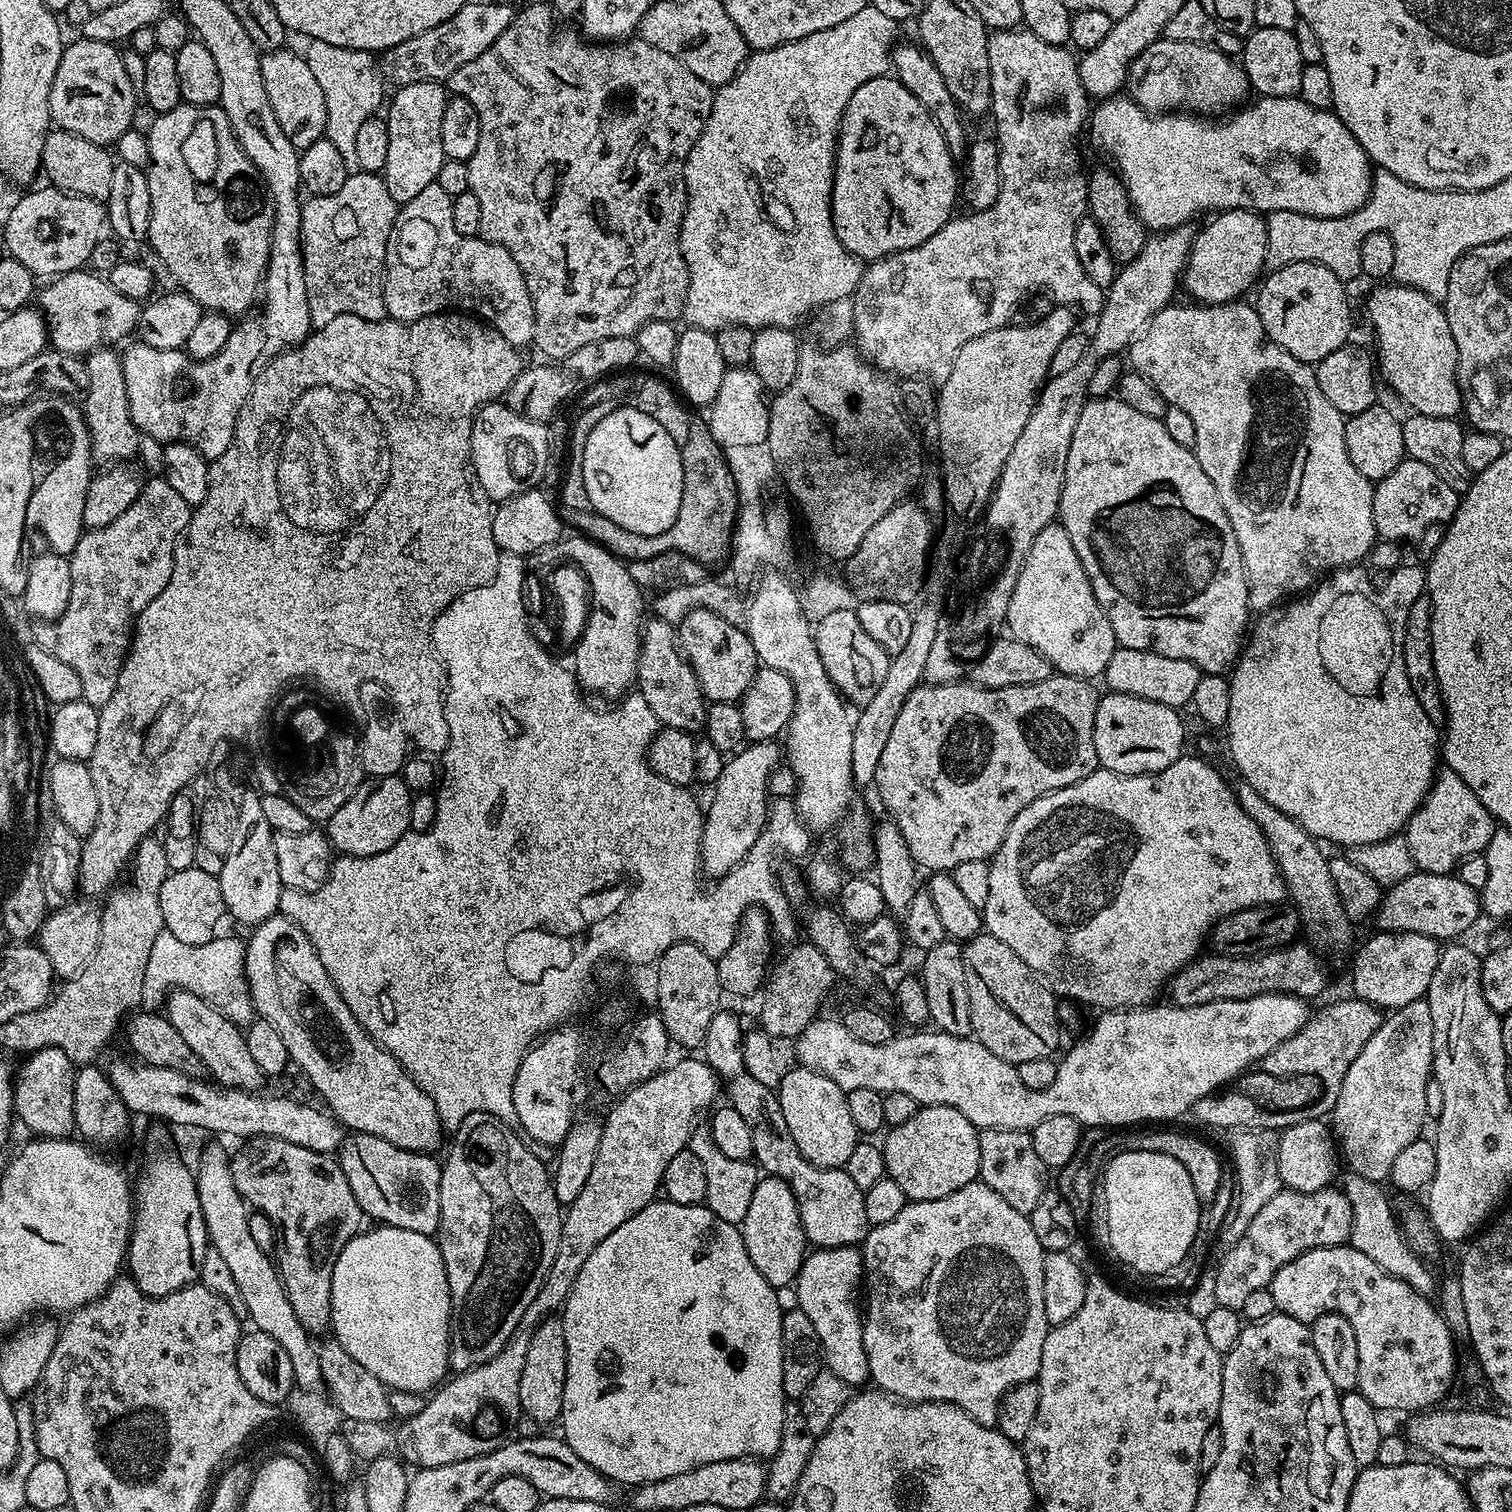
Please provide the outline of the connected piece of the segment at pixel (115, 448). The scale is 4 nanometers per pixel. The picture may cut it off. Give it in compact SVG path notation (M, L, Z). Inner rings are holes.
M96 349L85 357L90 385L82 398L84 422L91 435L93 457L102 464L126 462L137 454L141 433L129 416L126 380L121 355L113 349Z

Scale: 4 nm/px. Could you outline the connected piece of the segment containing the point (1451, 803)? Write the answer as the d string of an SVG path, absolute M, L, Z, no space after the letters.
M1446 766L1436 769L1426 798L1406 825L1406 839L1415 867L1430 874L1452 874L1466 858L1483 853L1496 833L1497 821L1478 802L1478 794Z

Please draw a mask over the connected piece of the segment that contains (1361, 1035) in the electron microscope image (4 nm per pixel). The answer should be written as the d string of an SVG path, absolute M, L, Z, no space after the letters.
M1359 998L1340 1000L1320 1013L1309 1015L1306 1026L1298 1030L1286 1042L1279 1044L1270 1054L1266 1054L1259 1065L1251 1069L1256 1076L1275 1080L1298 1080L1306 1078L1314 1083L1314 1091L1306 1106L1285 1106L1281 1110L1284 1120L1319 1120L1327 1117L1338 1102L1338 1090L1342 1090L1342 1078L1350 1070L1350 1062L1358 1058L1362 1046L1370 1042L1374 1030L1384 1021L1385 1013L1375 1004Z

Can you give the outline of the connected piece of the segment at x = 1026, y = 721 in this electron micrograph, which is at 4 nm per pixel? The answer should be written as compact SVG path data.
M1053 674L1042 682L983 688L971 682L921 683L906 698L882 759L874 789L887 815L902 832L910 858L929 873L948 872L958 862L995 856L1008 828L1039 796L1086 778L1098 767L1094 750L1094 714L1098 692L1087 679Z

